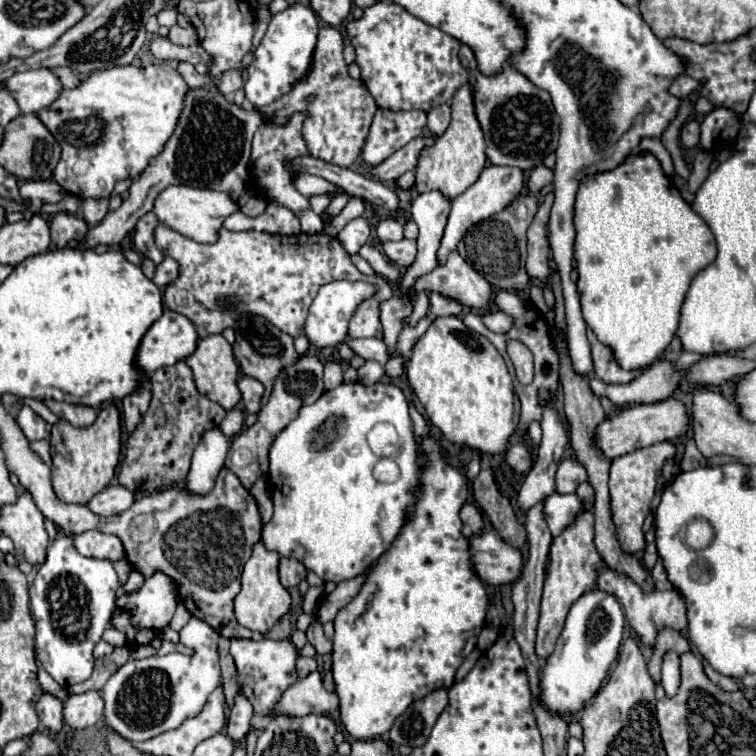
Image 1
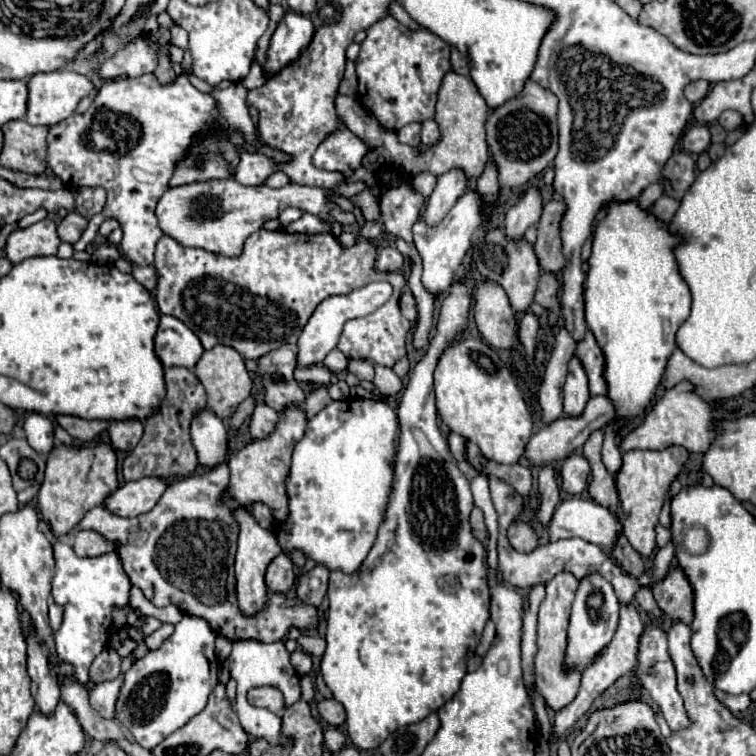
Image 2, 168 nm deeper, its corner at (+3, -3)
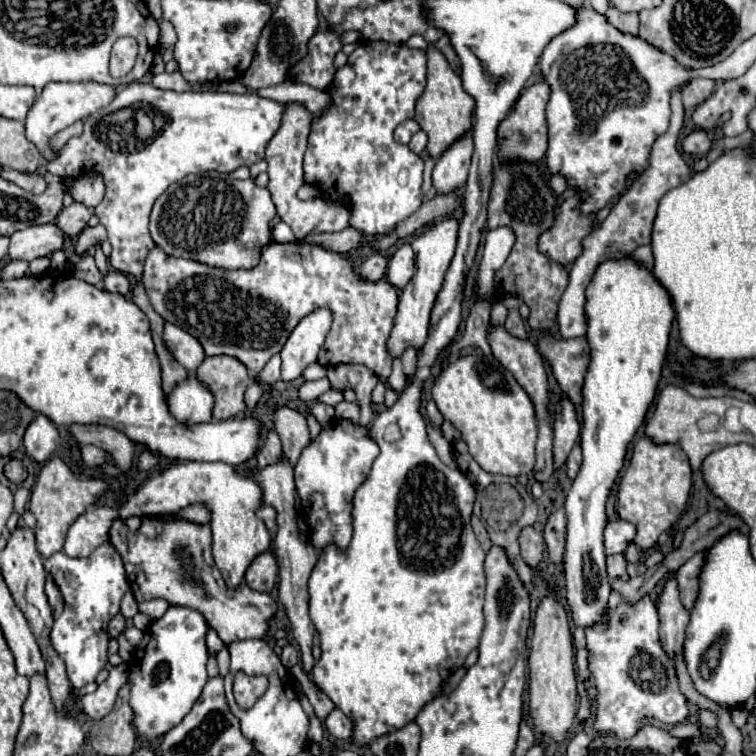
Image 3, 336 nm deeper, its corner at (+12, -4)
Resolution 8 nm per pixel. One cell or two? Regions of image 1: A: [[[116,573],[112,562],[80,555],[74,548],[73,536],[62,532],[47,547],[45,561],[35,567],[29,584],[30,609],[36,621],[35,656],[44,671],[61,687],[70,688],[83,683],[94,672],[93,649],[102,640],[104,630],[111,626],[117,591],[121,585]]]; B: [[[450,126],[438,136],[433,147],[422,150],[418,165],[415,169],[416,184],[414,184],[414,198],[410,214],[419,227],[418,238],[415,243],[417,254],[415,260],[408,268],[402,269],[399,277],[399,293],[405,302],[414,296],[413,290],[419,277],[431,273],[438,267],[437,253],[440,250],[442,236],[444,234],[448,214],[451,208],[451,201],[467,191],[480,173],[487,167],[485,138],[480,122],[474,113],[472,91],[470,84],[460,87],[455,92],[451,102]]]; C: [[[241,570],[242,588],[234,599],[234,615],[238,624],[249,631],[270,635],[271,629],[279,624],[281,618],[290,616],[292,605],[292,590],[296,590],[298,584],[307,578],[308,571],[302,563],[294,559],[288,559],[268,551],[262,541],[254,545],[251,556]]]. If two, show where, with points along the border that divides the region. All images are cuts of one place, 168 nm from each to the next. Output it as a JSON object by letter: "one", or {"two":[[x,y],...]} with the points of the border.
{"A":"one","B":{"two":[[416,194],[437,190],[450,202]]},"C":{"two":[[281,557],[278,562],[278,578],[291,591]]}}

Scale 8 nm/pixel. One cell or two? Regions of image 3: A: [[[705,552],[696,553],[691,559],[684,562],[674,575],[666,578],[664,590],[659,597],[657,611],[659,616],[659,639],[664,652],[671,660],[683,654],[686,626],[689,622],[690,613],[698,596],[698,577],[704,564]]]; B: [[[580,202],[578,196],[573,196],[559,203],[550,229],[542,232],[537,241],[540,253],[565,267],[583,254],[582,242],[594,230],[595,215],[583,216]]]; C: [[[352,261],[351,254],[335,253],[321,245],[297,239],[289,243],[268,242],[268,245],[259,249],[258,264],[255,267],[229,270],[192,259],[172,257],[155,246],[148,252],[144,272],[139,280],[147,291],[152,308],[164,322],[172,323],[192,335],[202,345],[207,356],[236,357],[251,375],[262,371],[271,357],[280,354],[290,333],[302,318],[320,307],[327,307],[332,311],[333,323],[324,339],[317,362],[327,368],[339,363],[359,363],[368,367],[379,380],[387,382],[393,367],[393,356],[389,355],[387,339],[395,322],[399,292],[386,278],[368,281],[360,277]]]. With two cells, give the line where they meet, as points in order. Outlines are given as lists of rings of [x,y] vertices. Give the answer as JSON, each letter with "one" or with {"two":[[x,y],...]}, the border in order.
{"A":{"two":[[674,575],[678,587],[679,601],[688,611]]},"B":"one","C":"one"}

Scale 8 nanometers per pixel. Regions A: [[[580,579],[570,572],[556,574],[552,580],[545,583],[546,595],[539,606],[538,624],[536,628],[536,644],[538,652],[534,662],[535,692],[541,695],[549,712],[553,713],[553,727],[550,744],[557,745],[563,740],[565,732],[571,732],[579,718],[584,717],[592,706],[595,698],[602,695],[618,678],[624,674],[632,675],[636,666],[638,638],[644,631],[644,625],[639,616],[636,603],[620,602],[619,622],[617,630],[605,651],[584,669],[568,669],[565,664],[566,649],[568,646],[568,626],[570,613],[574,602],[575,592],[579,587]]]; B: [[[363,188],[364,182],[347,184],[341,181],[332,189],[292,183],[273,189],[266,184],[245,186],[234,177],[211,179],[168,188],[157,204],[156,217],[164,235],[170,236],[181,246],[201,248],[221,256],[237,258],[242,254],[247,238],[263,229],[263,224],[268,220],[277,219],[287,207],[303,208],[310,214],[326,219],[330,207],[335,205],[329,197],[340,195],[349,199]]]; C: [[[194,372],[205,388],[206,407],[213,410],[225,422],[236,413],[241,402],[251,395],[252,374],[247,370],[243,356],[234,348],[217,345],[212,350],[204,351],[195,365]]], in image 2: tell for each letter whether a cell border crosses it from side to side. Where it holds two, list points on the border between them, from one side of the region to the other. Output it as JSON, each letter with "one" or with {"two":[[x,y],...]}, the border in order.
{"A":{"two":[[582,671],[576,695],[563,708],[553,714]]},"B":"one","C":"one"}

